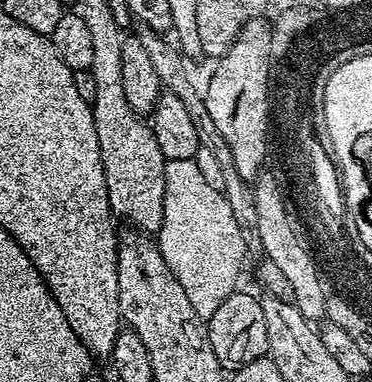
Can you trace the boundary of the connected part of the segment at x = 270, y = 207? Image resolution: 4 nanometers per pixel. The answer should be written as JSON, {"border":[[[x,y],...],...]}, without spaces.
{"border":[[[260,172],[255,178],[251,194],[257,213],[258,232],[261,234],[264,258],[277,263],[277,268],[284,273],[285,279],[289,279],[289,284],[293,287],[293,302],[301,315],[309,322],[322,322],[329,310],[324,279],[312,250],[307,245],[303,246],[303,241],[299,238],[290,215],[287,214],[287,201],[283,198],[283,189],[279,186],[278,179],[267,172]]]}

